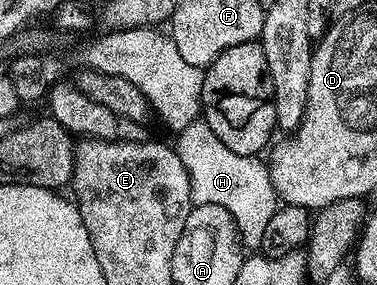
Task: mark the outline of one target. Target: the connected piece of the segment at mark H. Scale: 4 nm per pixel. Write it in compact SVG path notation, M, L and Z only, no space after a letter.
M197 121L186 125L179 134L180 160L186 165L186 173L190 177L190 193L195 206L222 205L240 234L240 242L245 248L259 248L262 233L266 233L266 225L270 217L274 217L278 206L278 196L272 184L272 173L267 162L255 155L234 153L234 149L226 149L222 141L210 129L210 125Z

